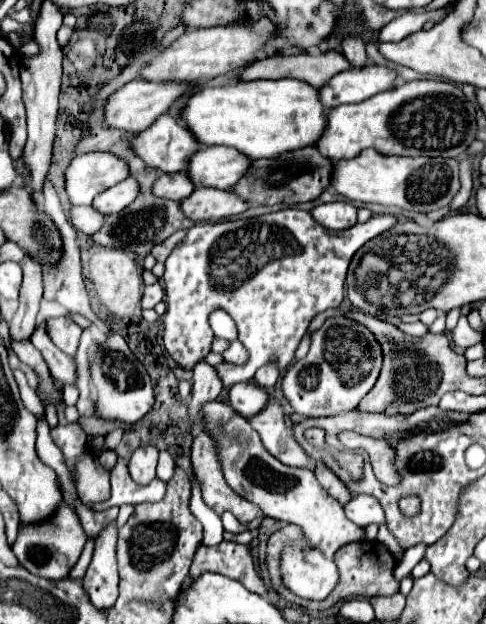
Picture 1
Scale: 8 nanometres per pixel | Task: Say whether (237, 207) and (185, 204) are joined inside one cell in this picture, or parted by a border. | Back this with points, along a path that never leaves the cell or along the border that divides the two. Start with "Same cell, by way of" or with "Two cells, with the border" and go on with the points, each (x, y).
Same cell, by way of (207, 198)

